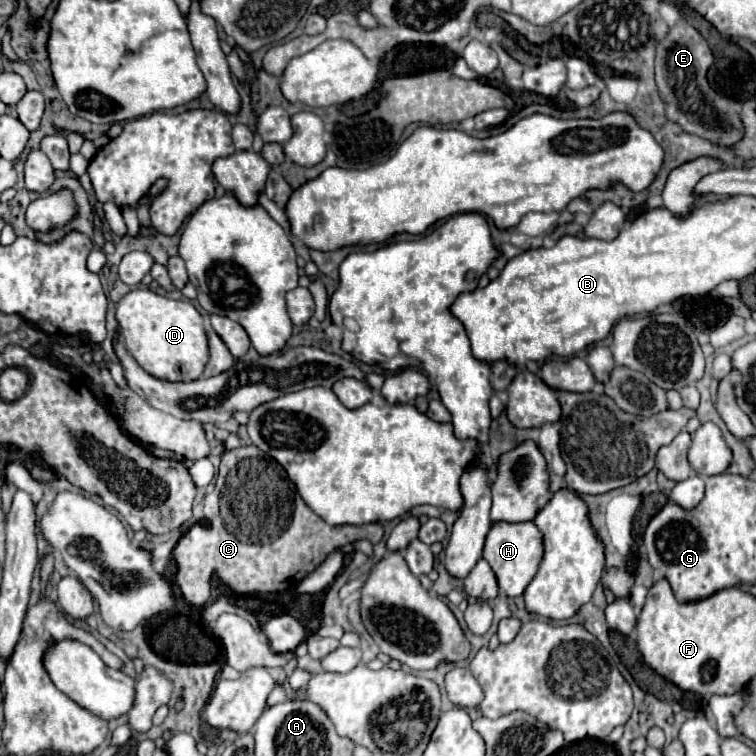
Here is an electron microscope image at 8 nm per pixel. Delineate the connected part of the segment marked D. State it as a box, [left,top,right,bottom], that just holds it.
[117,290,207,382]

